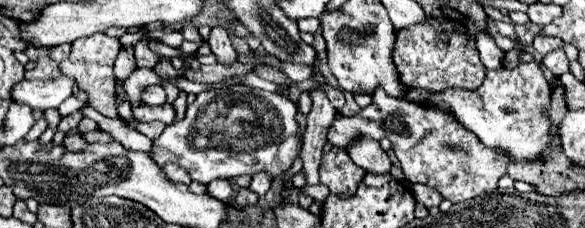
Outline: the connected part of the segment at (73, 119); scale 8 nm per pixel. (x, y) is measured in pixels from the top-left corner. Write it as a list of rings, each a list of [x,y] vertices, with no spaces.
[[[73,112],[73,114],[69,114],[69,116],[65,116],[65,118],[61,120],[61,124],[59,124],[57,130],[61,130],[61,132],[69,132],[69,130],[73,130],[73,128],[77,128],[77,124],[79,124],[81,118],[83,118],[81,112]]]

